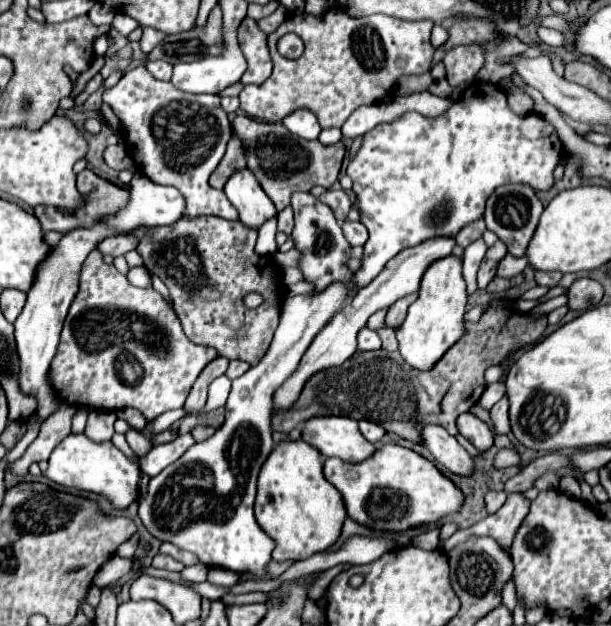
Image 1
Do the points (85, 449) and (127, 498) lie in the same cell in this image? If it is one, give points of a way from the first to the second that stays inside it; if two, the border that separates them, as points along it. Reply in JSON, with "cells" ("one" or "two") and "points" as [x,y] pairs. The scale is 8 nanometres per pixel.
{"cells":"one","points":[[88,448]]}

